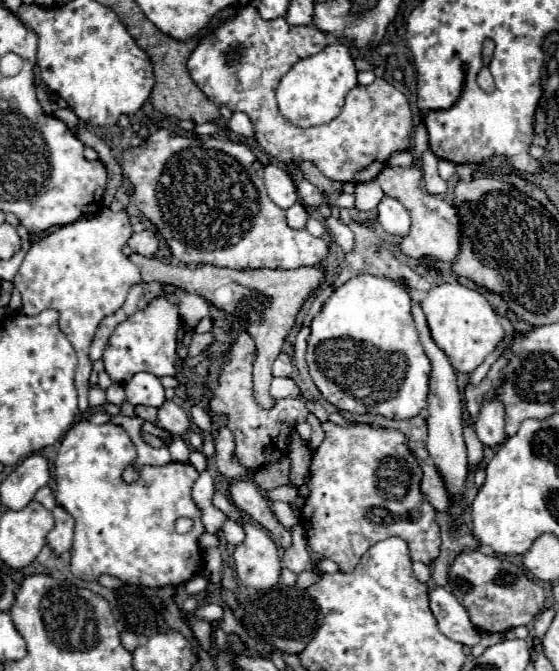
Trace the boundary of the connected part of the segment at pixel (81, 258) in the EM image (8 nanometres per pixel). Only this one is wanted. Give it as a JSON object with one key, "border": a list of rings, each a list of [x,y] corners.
{"border":[[[105,208],[99,216],[79,218],[59,230],[45,234],[31,242],[21,268],[13,280],[21,292],[21,314],[35,316],[45,308],[59,312],[59,328],[73,344],[79,364],[75,374],[75,386],[79,390],[79,412],[89,410],[87,380],[91,374],[89,344],[99,322],[115,312],[127,298],[131,284],[139,284],[141,276],[133,262],[123,254],[123,246],[133,234],[131,222],[125,210],[111,212]]]}

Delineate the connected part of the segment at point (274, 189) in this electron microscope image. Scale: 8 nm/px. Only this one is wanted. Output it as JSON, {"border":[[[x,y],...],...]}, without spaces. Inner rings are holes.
{"border":[[[267,164],[263,170],[263,180],[265,180],[265,188],[267,188],[269,198],[275,204],[279,204],[281,208],[289,208],[299,200],[295,186],[291,184],[291,178],[287,176],[287,172],[281,166]]]}

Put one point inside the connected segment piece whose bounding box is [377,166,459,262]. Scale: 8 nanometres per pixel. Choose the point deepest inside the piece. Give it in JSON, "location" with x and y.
{"location":[434,233]}

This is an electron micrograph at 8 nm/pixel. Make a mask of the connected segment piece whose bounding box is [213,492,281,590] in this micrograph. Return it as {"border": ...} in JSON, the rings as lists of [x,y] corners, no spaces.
{"border":[[[215,492],[215,498],[213,498],[213,504],[231,520],[237,520],[245,532],[245,540],[241,544],[235,546],[233,550],[233,560],[235,560],[235,572],[237,572],[237,578],[243,586],[251,586],[251,588],[257,588],[257,590],[267,590],[267,588],[273,588],[277,582],[279,582],[279,572],[281,572],[281,560],[279,560],[279,554],[277,554],[277,546],[275,542],[269,538],[269,534],[255,526],[255,524],[249,524],[249,520],[243,516],[243,512],[239,512],[231,500],[227,496],[223,496],[221,492]]]}

